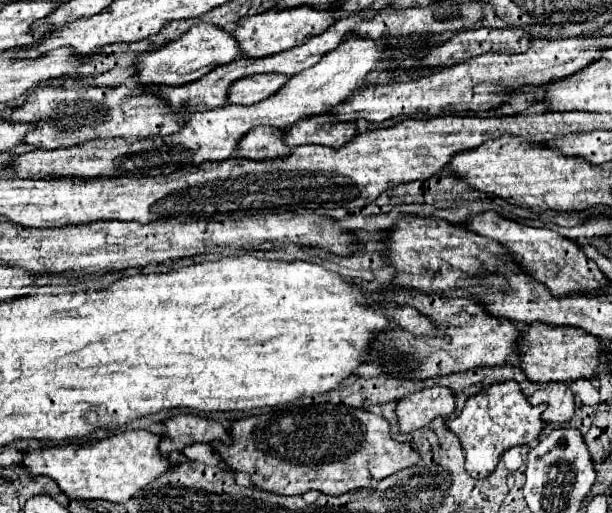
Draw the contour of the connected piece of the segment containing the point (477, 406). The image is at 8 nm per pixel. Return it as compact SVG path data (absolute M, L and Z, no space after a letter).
M505 381L505 383L495 383L477 395L471 395L465 401L461 415L455 419L447 419L445 425L459 437L465 449L467 473L475 479L483 479L495 471L499 457L507 449L517 445L529 445L539 437L543 427L541 413L543 413L543 405L537 407L529 405L529 401L519 389L519 383Z

